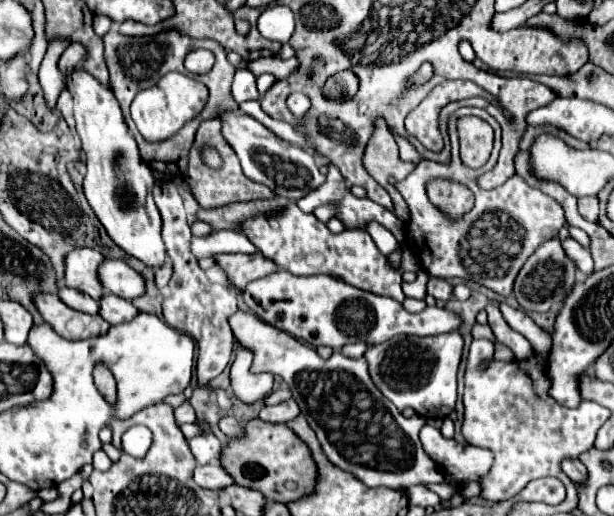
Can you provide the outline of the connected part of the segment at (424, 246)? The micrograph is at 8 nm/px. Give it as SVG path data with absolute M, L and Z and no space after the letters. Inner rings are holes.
M461 107L448 123L449 138L451 140L451 161L447 163L437 163L429 159L421 159L413 173L399 183L399 193L409 205L411 217L405 225L407 233L407 247L419 257L419 263L425 267L425 271L433 277L441 279L451 279L459 277L465 281L475 281L503 297L511 293L511 285L515 281L515 273L523 267L527 257L543 243L549 241L559 233L559 229L565 225L563 223L563 209L561 205L541 193L539 189L531 189L521 177L513 175L507 183L485 191L477 185L477 179L485 173L491 171L499 149L501 149L501 127L499 123L483 109L473 109L473 107ZM475 115L485 119L493 129L495 129L495 147L489 157L489 163L485 163L481 169L467 169L459 161L459 135L457 135L457 119ZM435 177L453 177L455 181L465 183L473 195L475 195L475 207L465 213L459 219L451 219L445 215L441 209L437 209L427 193L425 193L425 183ZM427 257L429 257L429 267L427 267Z

